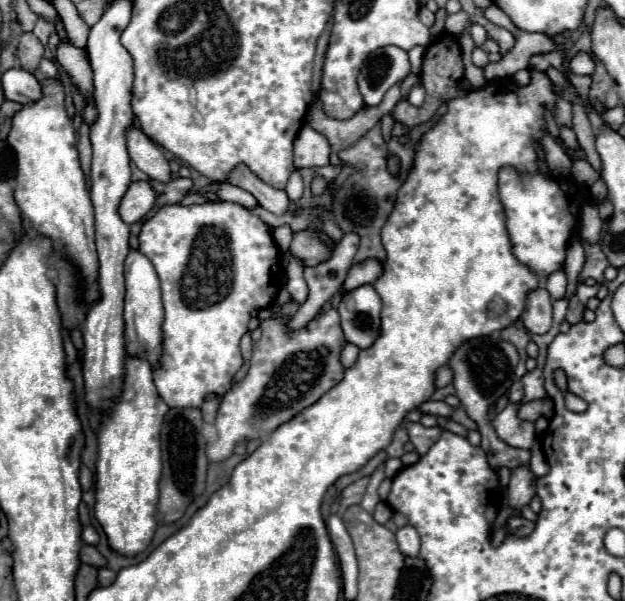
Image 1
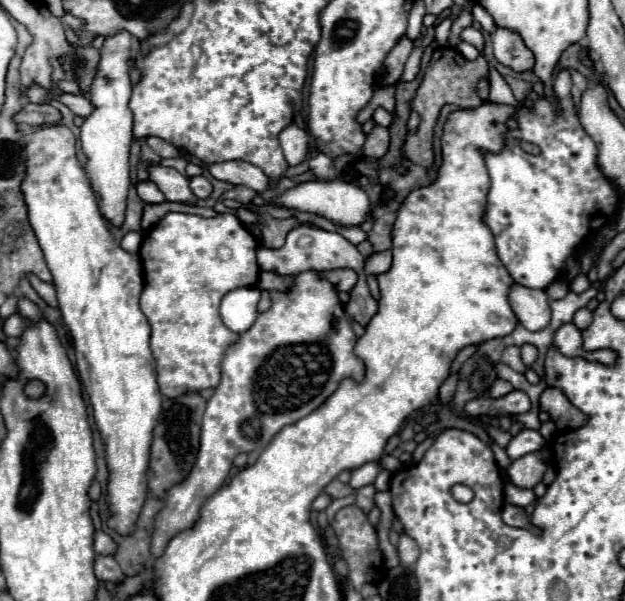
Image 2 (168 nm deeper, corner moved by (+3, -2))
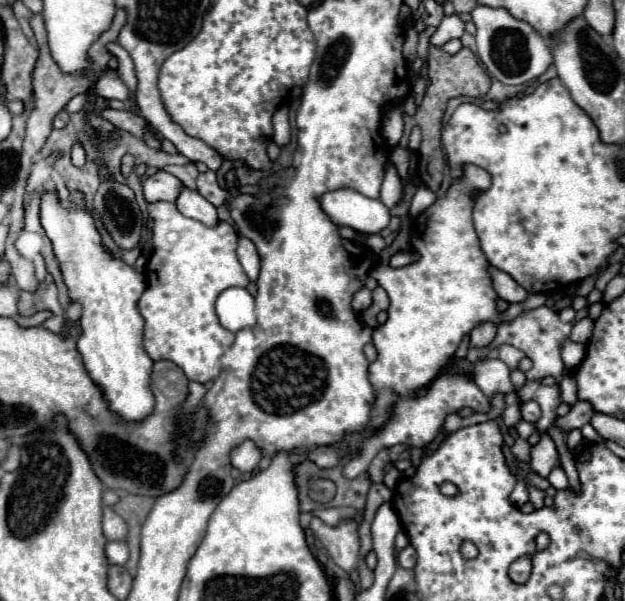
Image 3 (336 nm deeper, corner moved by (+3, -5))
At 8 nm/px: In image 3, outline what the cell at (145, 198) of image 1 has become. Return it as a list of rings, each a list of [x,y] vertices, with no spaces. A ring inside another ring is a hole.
[[[158,171],[144,181],[144,197],[150,203],[154,201],[174,203],[178,199],[178,193],[182,193],[182,189],[184,189],[184,183],[176,175],[166,171]]]

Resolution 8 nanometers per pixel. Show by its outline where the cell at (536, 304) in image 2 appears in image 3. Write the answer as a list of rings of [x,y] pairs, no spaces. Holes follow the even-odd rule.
[[[492,265],[488,267],[490,271],[490,277],[492,277],[492,285],[494,285],[494,291],[498,293],[498,297],[506,299],[508,303],[518,303],[518,301],[524,301],[524,297],[528,295],[526,289],[522,289],[522,285],[518,285],[508,273],[502,273],[500,269],[494,269]]]

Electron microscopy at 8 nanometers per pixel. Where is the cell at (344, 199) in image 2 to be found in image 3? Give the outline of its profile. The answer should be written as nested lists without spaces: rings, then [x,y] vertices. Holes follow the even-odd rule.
[[[352,189],[330,191],[320,197],[326,215],[340,227],[352,227],[360,233],[380,233],[390,223],[390,209],[380,199],[364,197]]]

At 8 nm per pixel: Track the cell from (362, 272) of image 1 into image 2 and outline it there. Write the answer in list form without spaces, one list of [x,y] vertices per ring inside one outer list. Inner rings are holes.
[[[386,250],[386,252],[376,252],[376,254],[372,254],[372,256],[366,260],[364,272],[378,276],[378,274],[386,272],[386,270],[390,268],[390,264],[392,264],[392,252],[390,252],[390,250]]]

